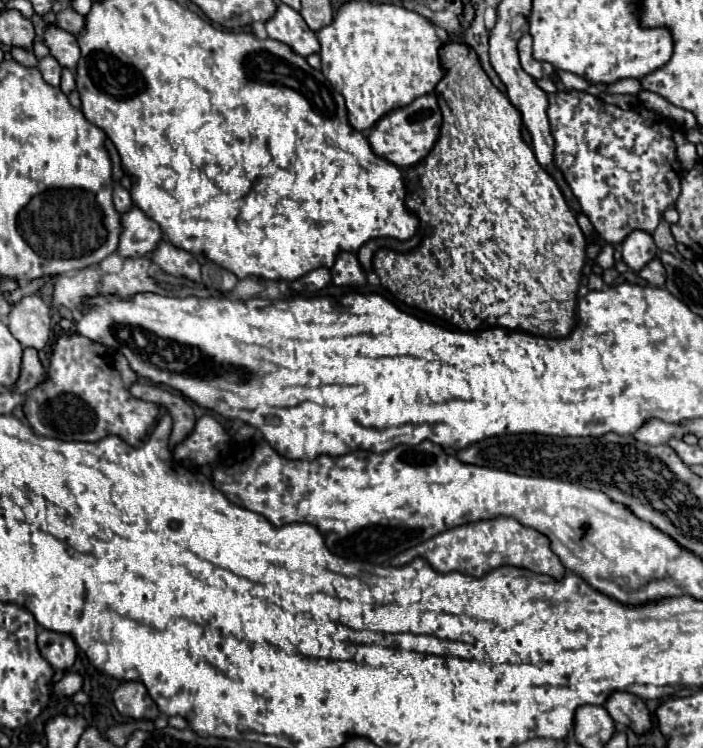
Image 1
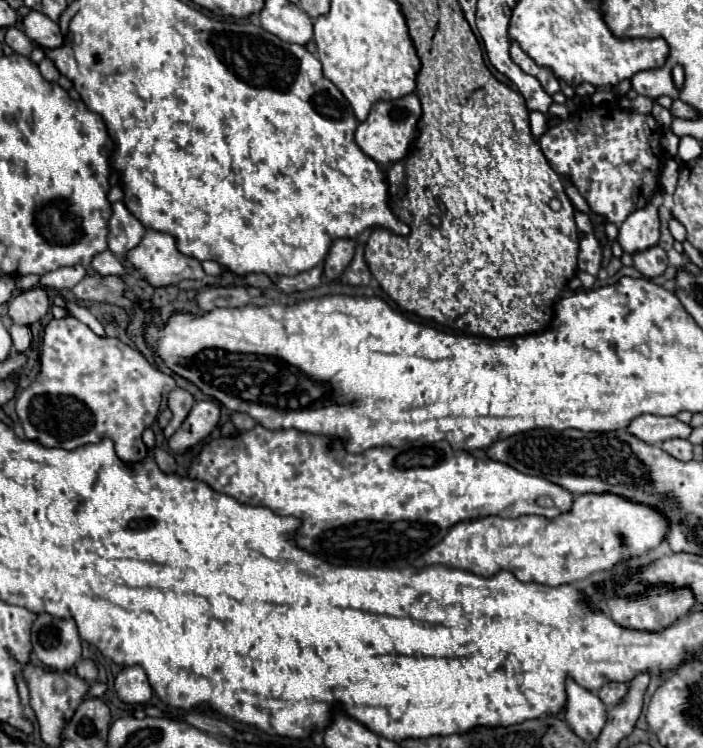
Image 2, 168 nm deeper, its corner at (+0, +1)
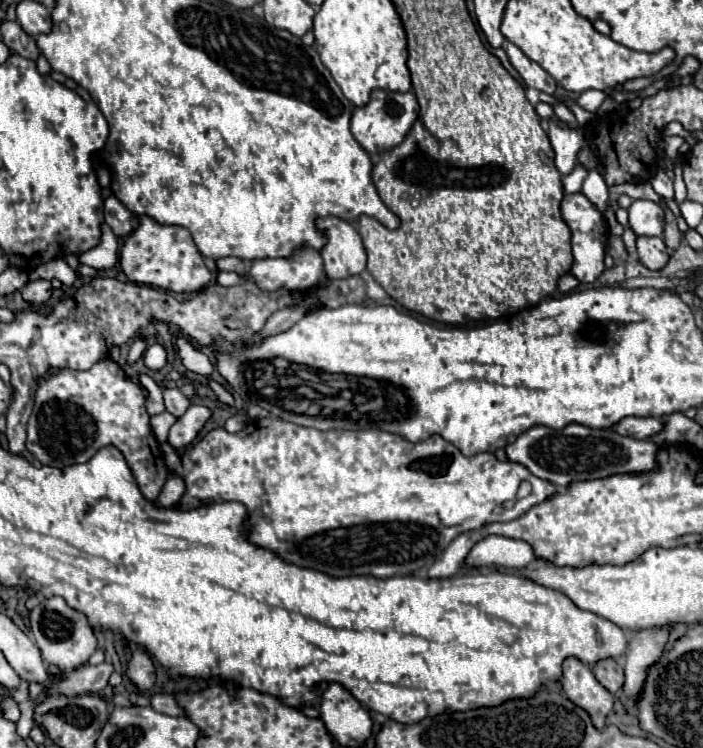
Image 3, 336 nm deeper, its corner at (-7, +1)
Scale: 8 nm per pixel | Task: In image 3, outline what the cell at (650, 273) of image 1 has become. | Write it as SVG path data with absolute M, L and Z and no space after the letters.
M637 237L637 257L647 269L659 271L667 265L669 251L661 237Z

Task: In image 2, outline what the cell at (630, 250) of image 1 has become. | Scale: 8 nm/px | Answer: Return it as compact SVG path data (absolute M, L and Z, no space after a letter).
M648 201L642 209L636 209L626 217L618 231L618 243L630 255L650 249L658 243L660 221L658 221L658 201Z

